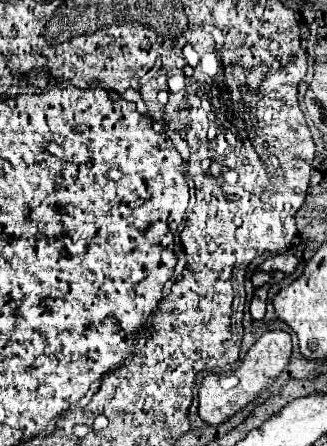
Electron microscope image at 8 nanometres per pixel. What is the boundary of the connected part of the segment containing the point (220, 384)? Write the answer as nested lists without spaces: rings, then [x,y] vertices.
[[[267,330],[263,332],[247,356],[241,360],[239,370],[231,374],[209,374],[203,378],[199,388],[199,416],[213,426],[219,426],[227,418],[231,418],[235,412],[239,412],[245,404],[253,402],[255,396],[259,396],[261,390],[269,388],[273,380],[283,372],[283,368],[289,364],[291,356],[291,336],[283,330]]]

